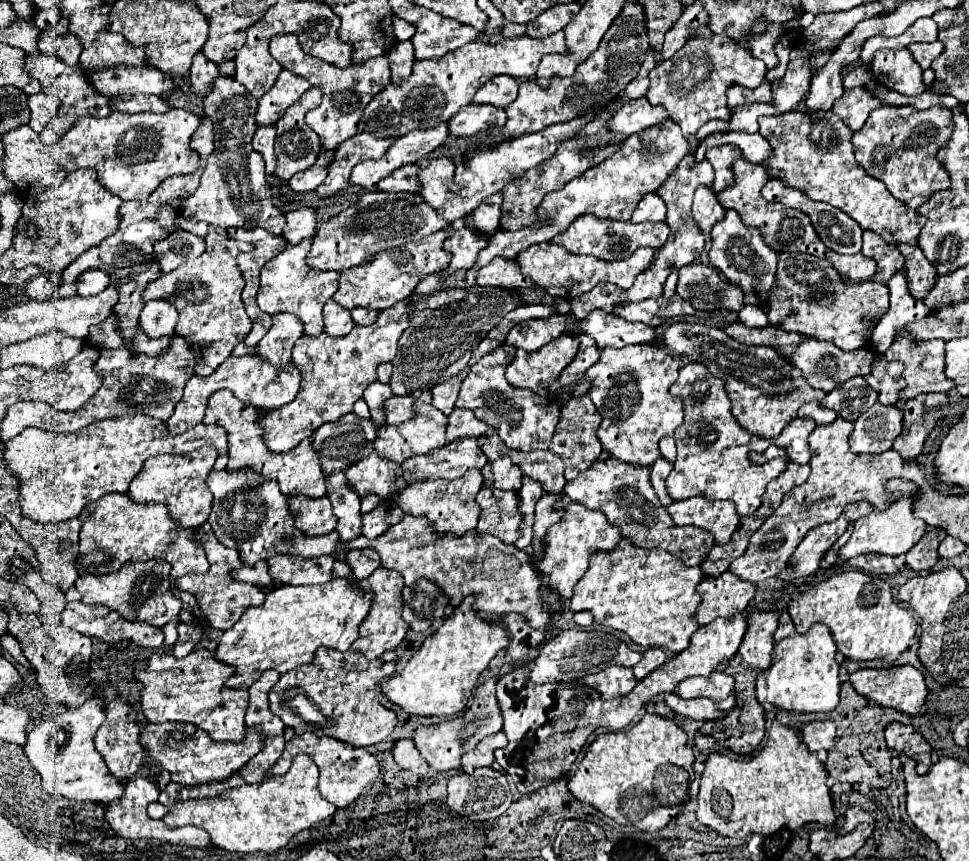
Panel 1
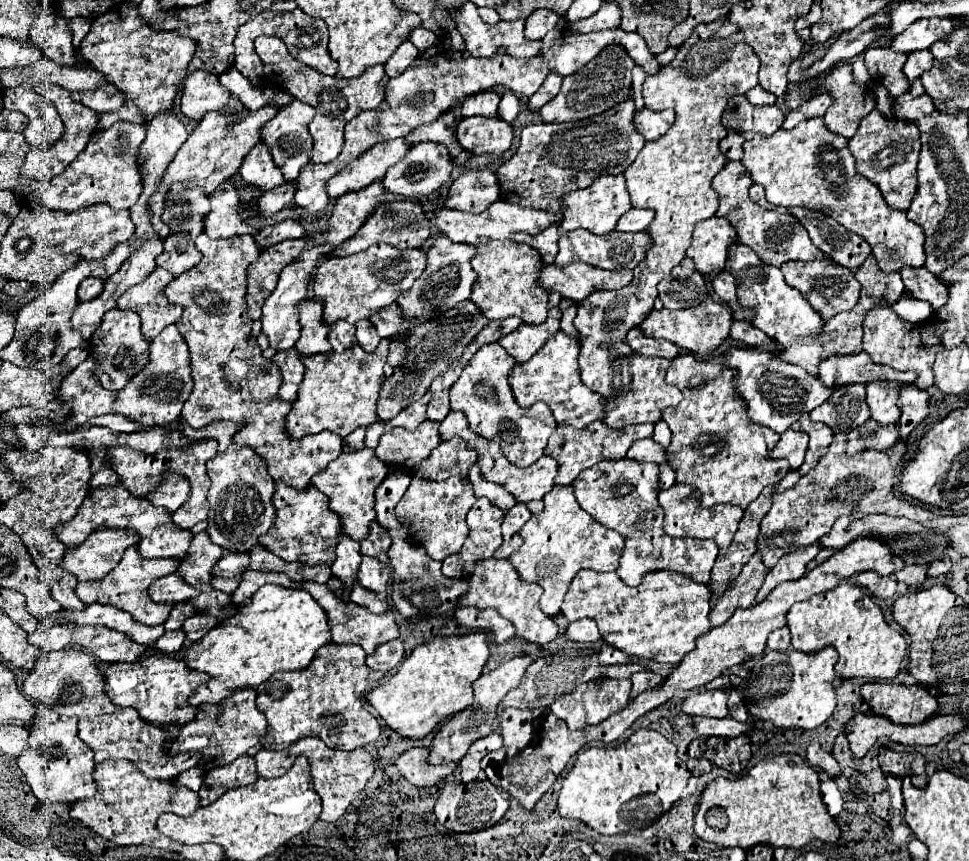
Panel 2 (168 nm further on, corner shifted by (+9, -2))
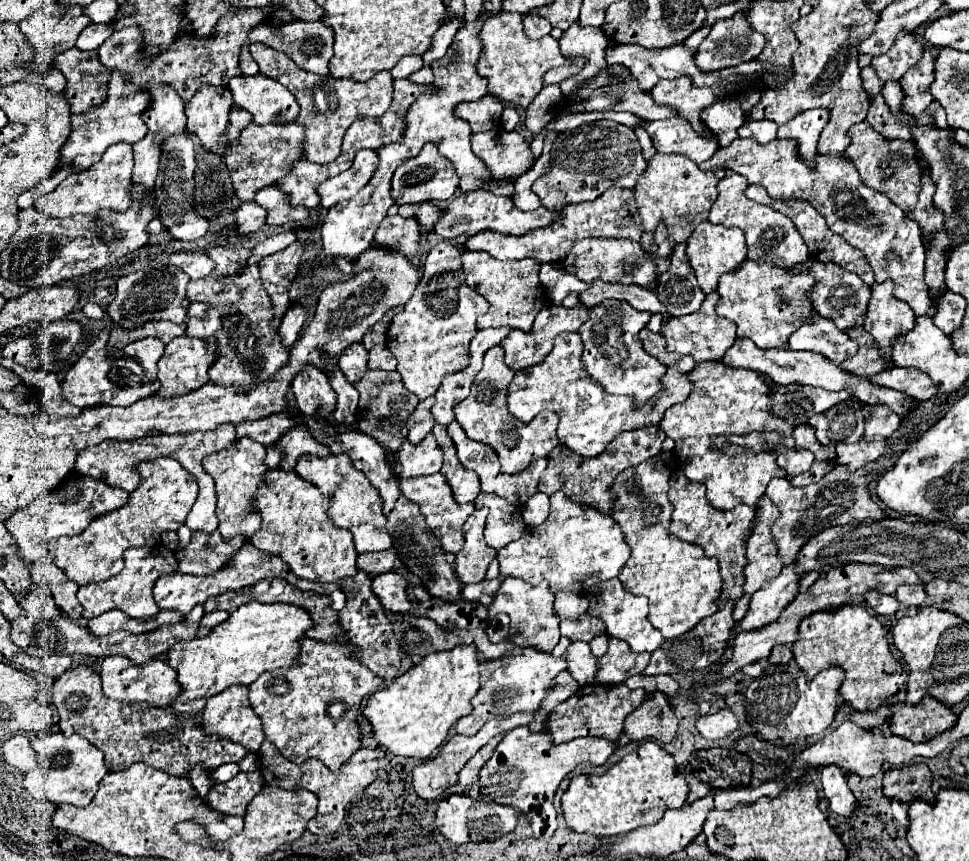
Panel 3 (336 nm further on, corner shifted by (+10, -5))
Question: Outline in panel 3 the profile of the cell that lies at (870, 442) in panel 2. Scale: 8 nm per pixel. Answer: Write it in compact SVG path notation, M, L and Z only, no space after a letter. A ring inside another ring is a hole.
M876 439L876 441L858 441L858 443L838 443L836 445L836 463L850 465L852 469L864 467L870 461L876 461L880 455L886 451L886 439Z

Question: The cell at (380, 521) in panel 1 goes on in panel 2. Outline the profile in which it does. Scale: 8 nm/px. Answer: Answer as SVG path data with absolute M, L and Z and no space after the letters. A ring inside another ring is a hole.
M373 524L369 536L361 542L361 554L371 556L371 558L385 558L389 548L391 548L389 532L383 526Z

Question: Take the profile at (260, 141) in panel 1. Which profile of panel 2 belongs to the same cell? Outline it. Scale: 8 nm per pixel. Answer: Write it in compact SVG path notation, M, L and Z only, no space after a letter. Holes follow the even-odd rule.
M257 144L245 156L245 162L241 166L241 178L245 184L255 186L259 190L271 190L285 184L285 178L279 172L279 168L273 164L265 144Z

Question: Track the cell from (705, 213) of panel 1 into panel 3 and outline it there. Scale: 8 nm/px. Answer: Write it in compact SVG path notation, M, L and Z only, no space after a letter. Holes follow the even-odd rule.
M704 221L700 225L696 225L696 229L692 231L692 235L686 241L686 253L690 259L690 265L696 273L698 285L702 287L704 293L712 293L716 291L718 285L718 277L722 273L734 271L734 267L738 267L744 259L746 259L746 241L744 241L744 233L740 229L728 229L724 225L712 225L710 221Z

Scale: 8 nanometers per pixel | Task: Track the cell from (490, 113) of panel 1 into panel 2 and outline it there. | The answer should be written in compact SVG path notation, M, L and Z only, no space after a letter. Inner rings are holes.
M461 118L457 124L457 140L469 152L503 158L513 142L513 126L501 118Z

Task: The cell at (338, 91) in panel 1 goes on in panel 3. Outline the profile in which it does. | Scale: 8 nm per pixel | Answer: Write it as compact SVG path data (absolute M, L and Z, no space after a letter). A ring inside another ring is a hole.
M252 43L250 53L260 65L260 73L282 83L298 101L300 115L298 121L304 123L304 157L312 163L332 163L340 155L340 145L346 129L362 117L380 117L388 111L392 101L392 75L390 71L378 71L372 79L358 83L352 79L334 79L330 75L320 77L308 71L302 71L290 57L284 53L266 47L264 43Z

